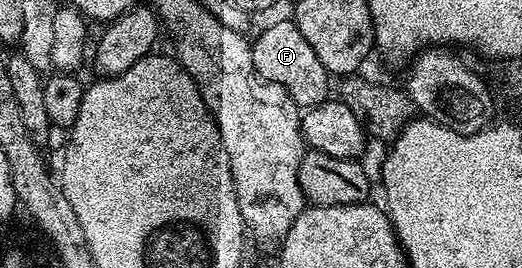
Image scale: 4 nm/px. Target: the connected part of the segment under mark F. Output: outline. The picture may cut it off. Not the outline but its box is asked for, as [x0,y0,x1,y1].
[251,20,329,108]

